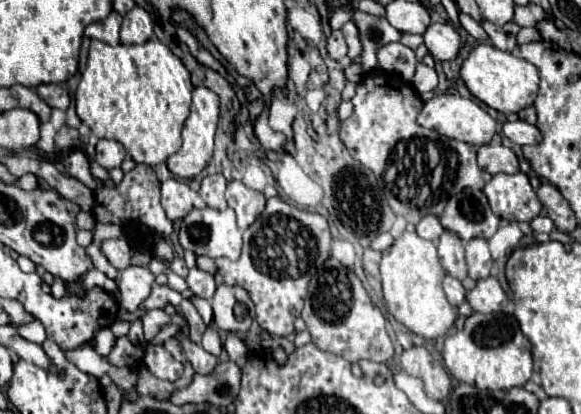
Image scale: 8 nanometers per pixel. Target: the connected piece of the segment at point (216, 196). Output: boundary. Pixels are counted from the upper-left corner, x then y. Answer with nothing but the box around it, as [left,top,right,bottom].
[200,174,226,210]

